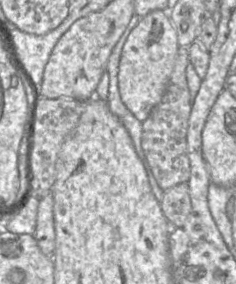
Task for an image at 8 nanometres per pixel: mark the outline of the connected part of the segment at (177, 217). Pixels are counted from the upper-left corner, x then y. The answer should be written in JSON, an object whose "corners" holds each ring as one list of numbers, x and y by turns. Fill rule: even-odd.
{"corners":[[187,182,166,190,160,200,160,206,172,228,183,226,191,211,191,200]]}

